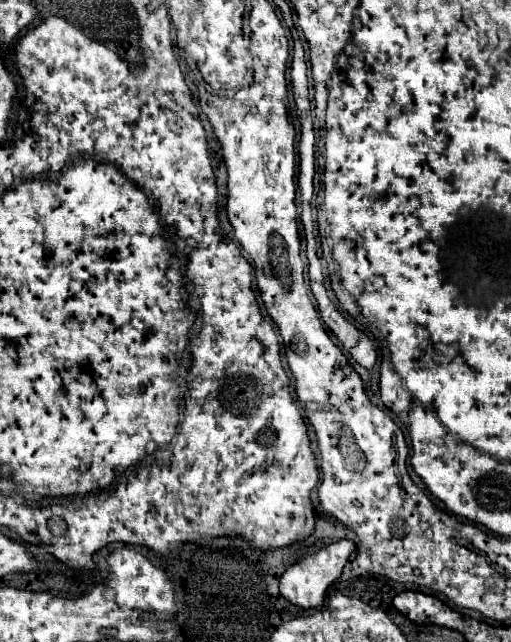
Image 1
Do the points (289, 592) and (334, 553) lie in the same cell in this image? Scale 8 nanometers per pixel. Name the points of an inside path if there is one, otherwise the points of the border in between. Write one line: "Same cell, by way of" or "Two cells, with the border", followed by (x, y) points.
Same cell, by way of (287, 582), (327, 567)

